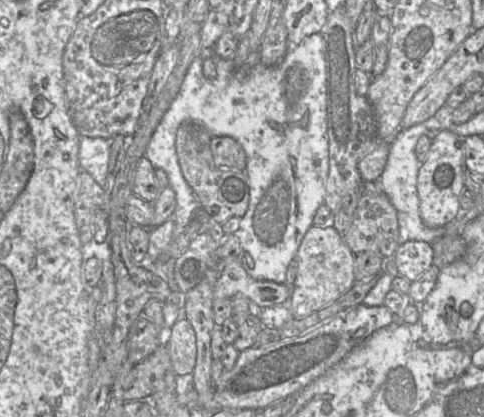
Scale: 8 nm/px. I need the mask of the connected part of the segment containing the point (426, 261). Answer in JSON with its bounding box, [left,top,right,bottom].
[393,241,434,282]

